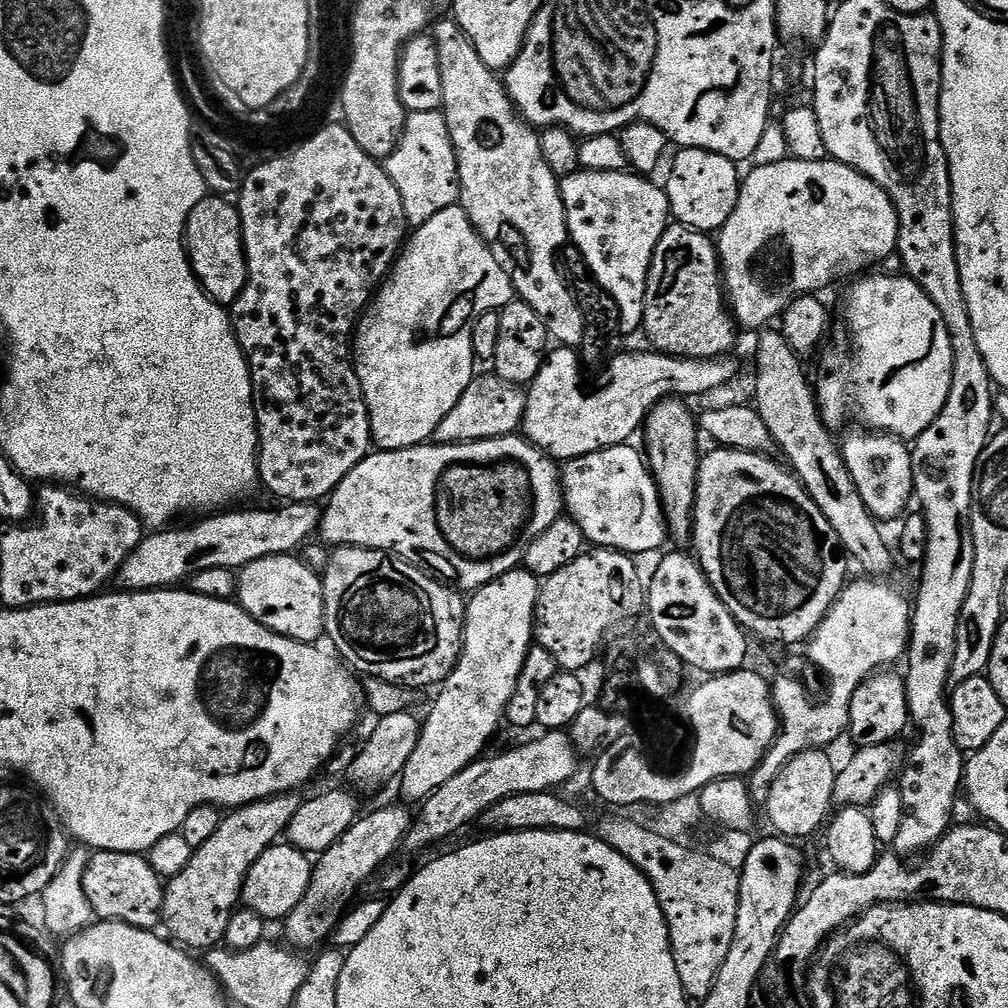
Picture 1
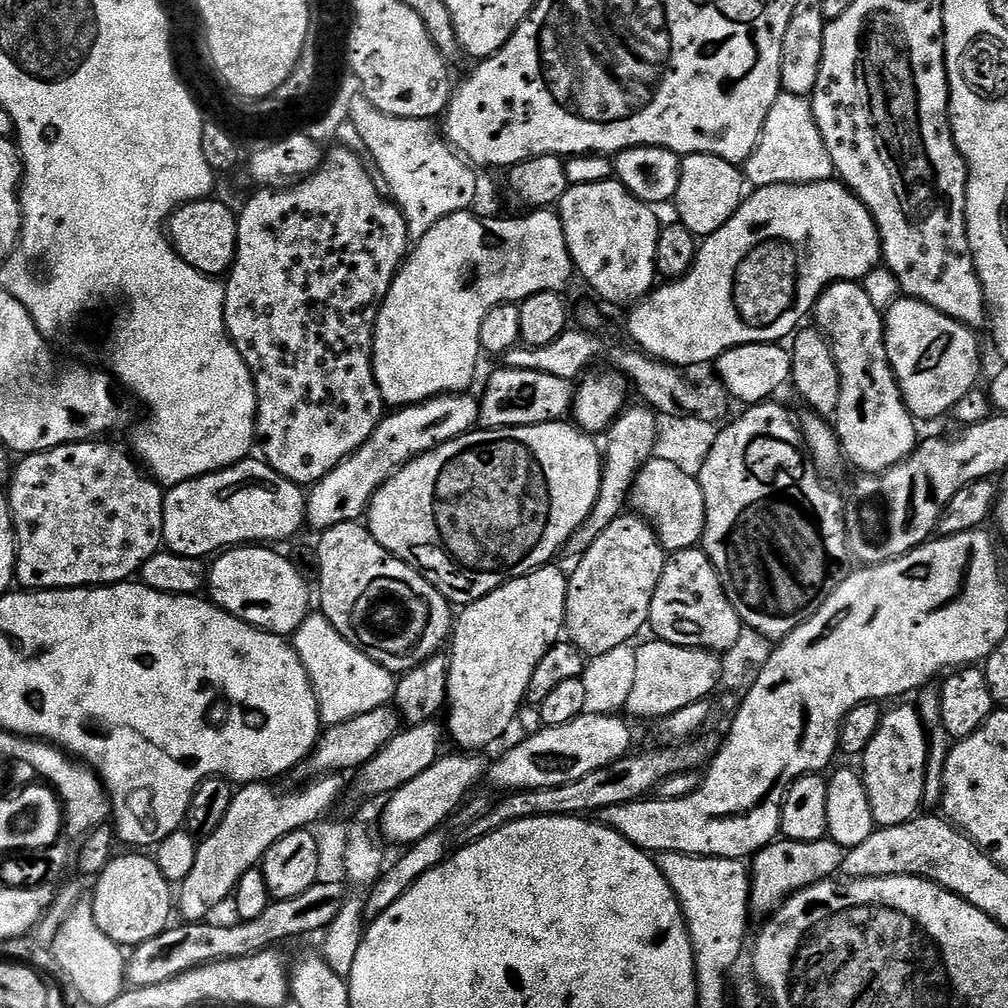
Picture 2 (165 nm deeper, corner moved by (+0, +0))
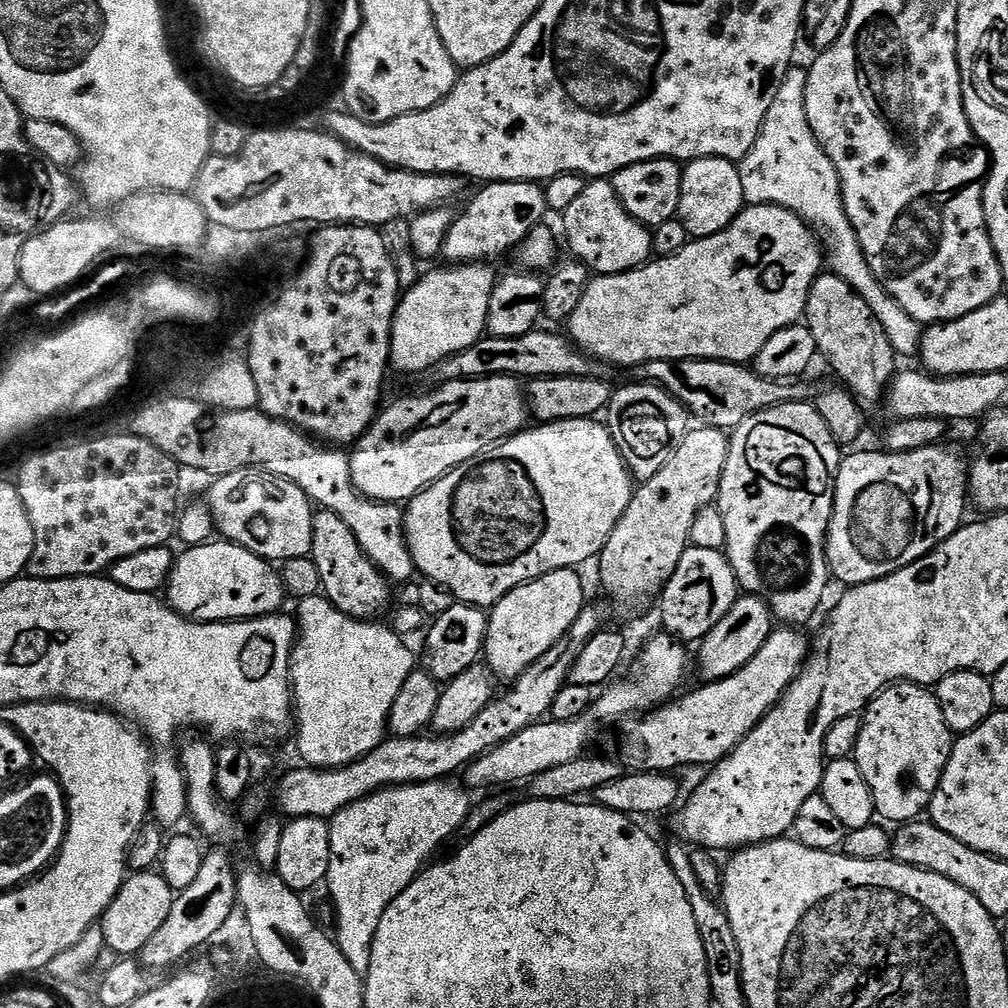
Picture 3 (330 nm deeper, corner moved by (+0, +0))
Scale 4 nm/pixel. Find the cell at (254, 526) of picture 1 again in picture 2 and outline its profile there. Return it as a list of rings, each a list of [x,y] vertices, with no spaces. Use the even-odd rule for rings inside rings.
[[[449,394],[436,396],[432,400],[424,400],[420,404],[410,404],[406,408],[398,408],[389,411],[381,420],[380,425],[370,434],[370,438],[353,456],[347,456],[337,468],[330,470],[316,484],[311,485],[307,493],[307,527],[316,528],[317,533],[325,532],[339,524],[350,524],[359,521],[368,511],[368,504],[373,494],[379,490],[390,477],[402,467],[409,464],[414,456],[420,456],[435,448],[437,444],[445,444],[454,438],[464,435],[465,432],[473,431],[477,427],[480,416],[479,399],[472,394]]]

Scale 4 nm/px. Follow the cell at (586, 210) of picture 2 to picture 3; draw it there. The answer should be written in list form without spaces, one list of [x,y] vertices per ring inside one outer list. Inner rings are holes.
[[[596,178],[585,183],[582,195],[575,202],[570,202],[568,209],[562,214],[562,220],[564,220],[564,236],[568,239],[569,246],[572,247],[571,255],[581,264],[585,264],[593,273],[609,276],[629,272],[639,268],[641,264],[649,263],[653,255],[649,225],[638,222],[624,209],[611,179]]]

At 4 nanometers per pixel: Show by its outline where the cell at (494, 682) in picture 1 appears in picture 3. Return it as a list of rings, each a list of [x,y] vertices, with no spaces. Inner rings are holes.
[[[571,568],[542,574],[536,580],[519,584],[492,605],[487,613],[488,629],[482,656],[497,681],[517,680],[564,637],[570,626],[574,626],[578,614],[586,606],[580,574]]]

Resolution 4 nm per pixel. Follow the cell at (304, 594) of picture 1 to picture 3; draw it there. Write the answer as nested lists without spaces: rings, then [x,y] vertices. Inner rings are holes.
[[[223,538],[217,541],[217,544],[207,542],[185,547],[184,553],[175,557],[166,585],[170,607],[185,620],[199,620],[205,624],[252,620],[256,616],[279,613],[286,599],[281,573],[269,561],[241,545]]]

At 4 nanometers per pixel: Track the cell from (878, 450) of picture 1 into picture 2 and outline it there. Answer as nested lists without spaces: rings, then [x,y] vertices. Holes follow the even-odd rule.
[[[837,280],[825,288],[814,309],[815,327],[832,345],[840,375],[838,410],[834,429],[843,459],[860,474],[890,470],[908,459],[916,449],[917,421],[900,393],[884,345],[884,317],[870,302],[863,283]]]

